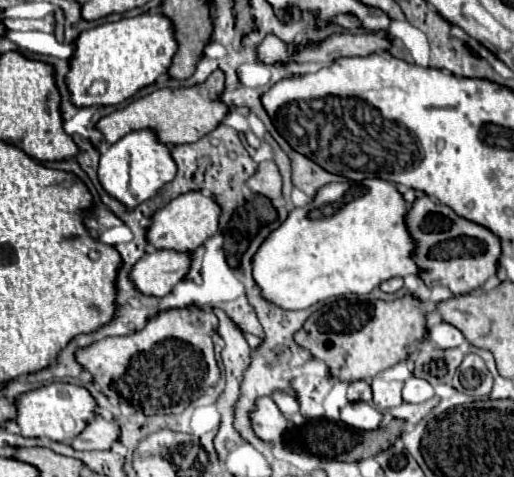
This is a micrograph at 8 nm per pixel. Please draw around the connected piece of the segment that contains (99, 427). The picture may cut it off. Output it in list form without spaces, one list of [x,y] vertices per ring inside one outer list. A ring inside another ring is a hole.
[[[94,417],[86,429],[74,441],[70,441],[70,447],[76,451],[90,451],[90,449],[110,449],[118,441],[118,427],[114,419],[102,419]]]

